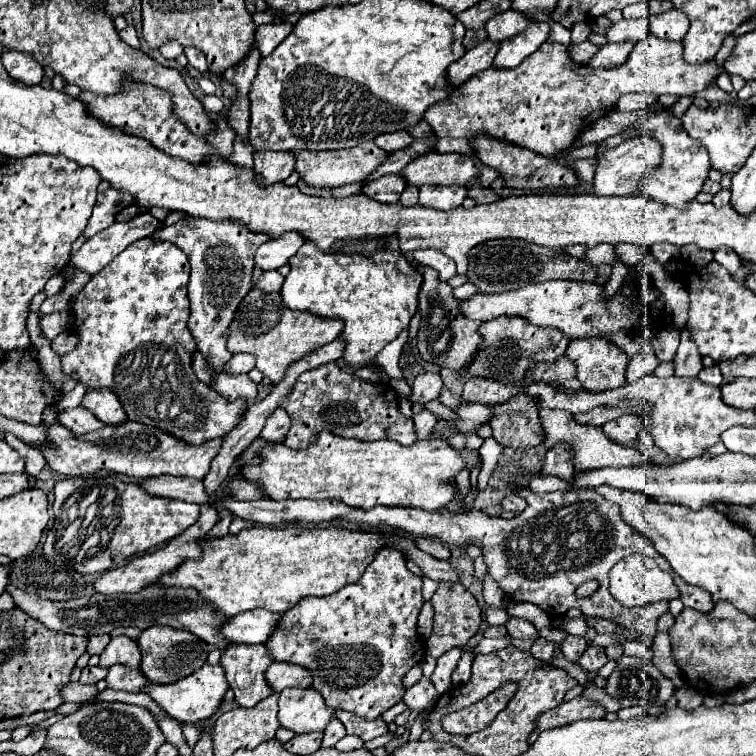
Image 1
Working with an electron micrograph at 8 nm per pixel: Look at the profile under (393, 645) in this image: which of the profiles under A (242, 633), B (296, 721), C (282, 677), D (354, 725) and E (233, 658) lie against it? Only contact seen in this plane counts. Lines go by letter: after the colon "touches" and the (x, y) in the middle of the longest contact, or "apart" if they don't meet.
A: touches (275, 630)
B: touches (323, 698)
C: touches (299, 665)
D: touches (357, 714)
E: touches (269, 652)

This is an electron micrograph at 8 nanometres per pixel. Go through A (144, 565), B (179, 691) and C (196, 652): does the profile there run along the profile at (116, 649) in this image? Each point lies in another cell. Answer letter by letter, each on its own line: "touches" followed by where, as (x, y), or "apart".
A: apart
B: apart
C: touches (140, 652)

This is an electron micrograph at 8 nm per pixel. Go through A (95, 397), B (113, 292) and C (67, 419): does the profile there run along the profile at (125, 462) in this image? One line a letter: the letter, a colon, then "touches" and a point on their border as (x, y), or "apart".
A: touches (115, 424)
B: touches (172, 435)
C: touches (75, 433)

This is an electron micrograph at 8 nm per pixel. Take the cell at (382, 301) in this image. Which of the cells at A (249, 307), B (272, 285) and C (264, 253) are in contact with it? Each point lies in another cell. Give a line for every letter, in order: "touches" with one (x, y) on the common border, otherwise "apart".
A: touches (312, 313)
B: touches (281, 284)
C: touches (295, 252)

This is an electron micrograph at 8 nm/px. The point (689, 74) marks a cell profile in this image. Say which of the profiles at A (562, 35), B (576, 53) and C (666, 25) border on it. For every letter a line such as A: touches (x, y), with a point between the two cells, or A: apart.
A: touches (558, 43)
B: touches (574, 60)
C: touches (664, 39)

